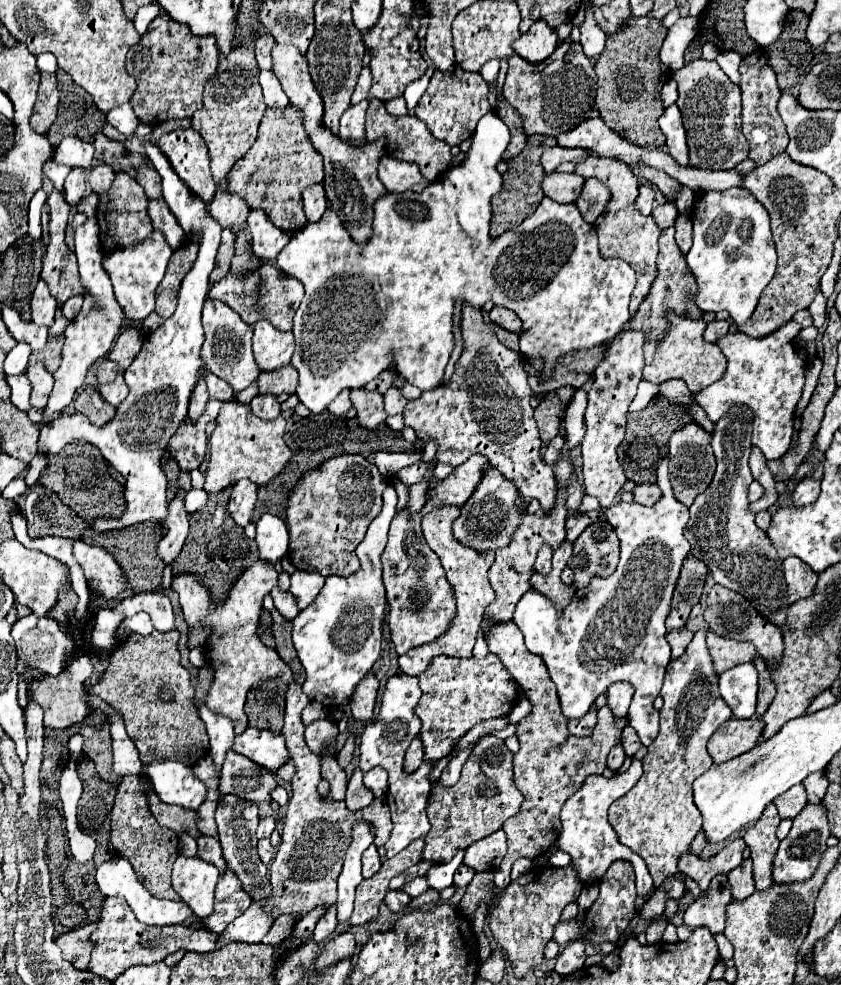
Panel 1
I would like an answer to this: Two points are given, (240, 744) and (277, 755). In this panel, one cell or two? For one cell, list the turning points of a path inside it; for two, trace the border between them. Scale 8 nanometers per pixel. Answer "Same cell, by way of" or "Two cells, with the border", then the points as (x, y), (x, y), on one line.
Same cell, by way of (258, 744)

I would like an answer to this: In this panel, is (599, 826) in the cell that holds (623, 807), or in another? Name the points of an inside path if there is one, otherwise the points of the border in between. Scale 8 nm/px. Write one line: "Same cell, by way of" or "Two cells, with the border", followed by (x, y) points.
Two cells, with the border (642, 761), (642, 777), (638, 780), (638, 784), (627, 794), (612, 802), (609, 809), (609, 821), (620, 842), (644, 859), (652, 875), (654, 885)

